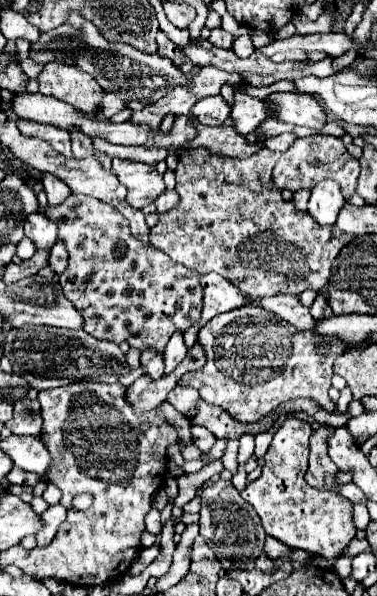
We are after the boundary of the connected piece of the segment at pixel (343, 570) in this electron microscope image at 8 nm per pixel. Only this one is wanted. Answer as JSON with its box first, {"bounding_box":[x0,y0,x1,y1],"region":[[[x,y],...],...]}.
{"bounding_box":[333,557,352,580],"region":[[[341,557],[335,561],[333,569],[344,580],[351,573],[352,560]]]}

